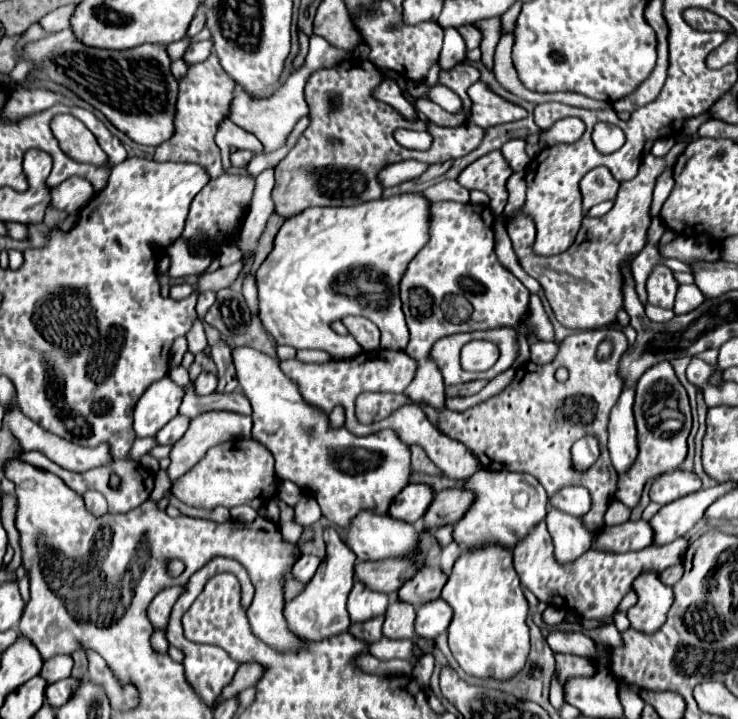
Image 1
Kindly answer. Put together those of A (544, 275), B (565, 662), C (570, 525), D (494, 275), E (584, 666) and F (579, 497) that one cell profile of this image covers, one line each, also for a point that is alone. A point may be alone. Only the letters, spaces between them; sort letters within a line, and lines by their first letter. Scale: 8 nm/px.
A
B E
C
D
F

